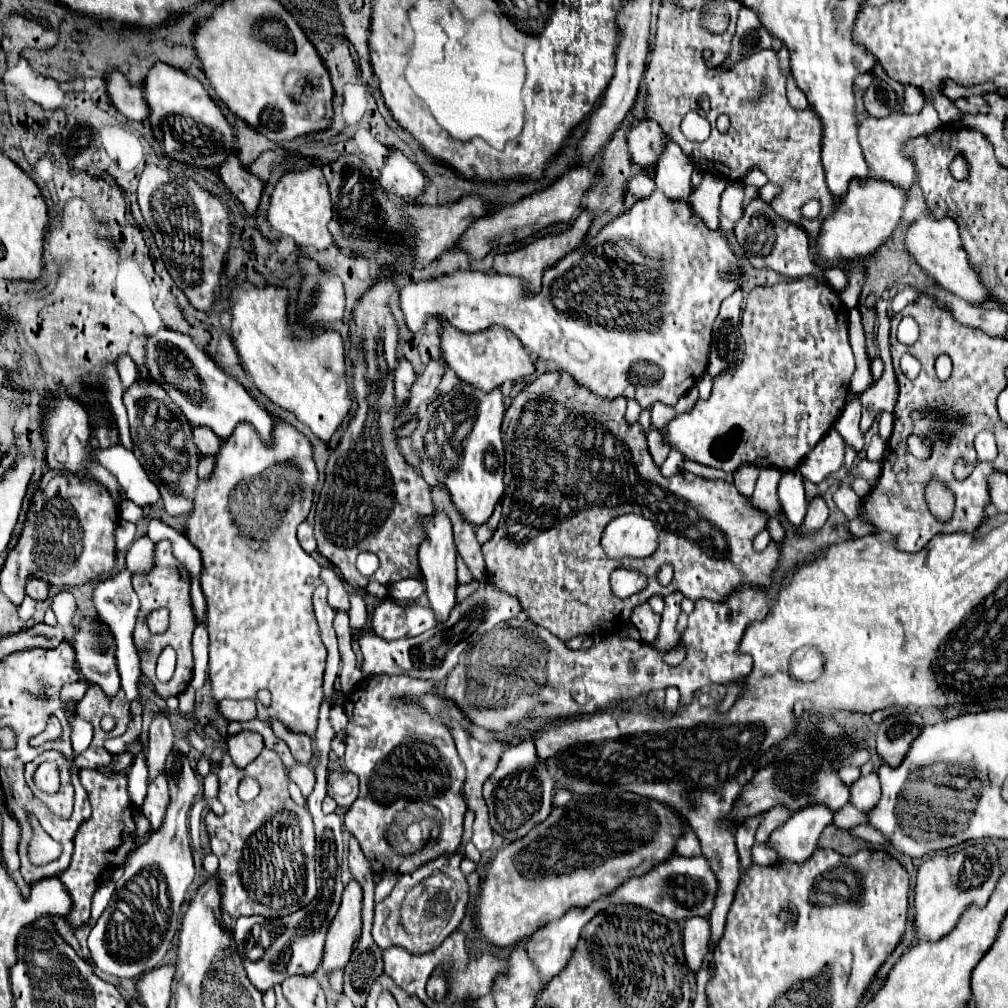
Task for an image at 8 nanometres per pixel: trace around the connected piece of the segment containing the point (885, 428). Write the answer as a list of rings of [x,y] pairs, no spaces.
[[[882,412],[882,414],[880,414],[880,436],[882,436],[884,440],[890,438],[892,424],[894,424],[894,416],[888,414],[888,412]]]

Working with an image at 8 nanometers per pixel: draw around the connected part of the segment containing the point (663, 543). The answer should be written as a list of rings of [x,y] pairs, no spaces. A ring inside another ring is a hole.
[[[560,370],[542,374],[528,384],[506,410],[502,430],[506,448],[506,490],[500,500],[502,518],[494,536],[482,544],[486,568],[500,568],[496,586],[508,594],[516,594],[528,618],[548,628],[562,642],[582,632],[604,630],[612,622],[614,630],[620,630],[628,622],[632,608],[646,602],[652,594],[668,596],[680,590],[692,602],[702,598],[718,602],[730,596],[738,584],[750,584],[750,588],[770,588],[780,558],[780,544],[770,540],[764,552],[756,552],[752,548],[754,536],[768,524],[768,514],[754,508],[750,498],[742,496],[730,482],[706,480],[690,472],[664,478],[660,468],[652,462],[640,424],[630,426],[624,420],[626,398],[598,398],[588,388],[574,382],[574,378],[566,376],[568,374]],[[552,432],[558,432],[564,438],[564,452],[552,448]],[[628,512],[644,514],[648,520],[656,522],[660,546],[648,558],[610,560],[600,546],[602,532],[610,520]],[[664,562],[674,566],[674,578],[668,586],[662,586],[656,580],[656,572]],[[618,566],[630,566],[644,572],[648,576],[648,588],[628,598],[614,596],[608,574]]]

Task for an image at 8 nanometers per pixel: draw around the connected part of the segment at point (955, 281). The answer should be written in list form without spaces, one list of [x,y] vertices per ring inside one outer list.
[[[920,218],[906,230],[906,246],[912,258],[920,264],[920,268],[932,276],[940,286],[944,286],[948,292],[960,296],[968,304],[980,304],[990,298],[990,290],[984,288],[980,276],[970,268],[968,254],[962,246],[962,238],[958,232],[958,226],[952,218]]]

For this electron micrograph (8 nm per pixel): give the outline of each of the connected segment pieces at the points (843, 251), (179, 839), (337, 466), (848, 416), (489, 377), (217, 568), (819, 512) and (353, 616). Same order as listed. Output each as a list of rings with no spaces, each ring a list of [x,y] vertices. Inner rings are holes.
[[[854,178],[848,186],[846,196],[842,196],[840,202],[836,204],[834,214],[824,218],[822,222],[820,234],[814,242],[818,258],[830,264],[868,258],[880,248],[880,244],[884,244],[884,240],[892,236],[892,232],[898,226],[902,208],[904,208],[904,192],[900,188],[894,188],[892,184],[874,178],[866,180]]]
[[[178,760],[176,766],[178,772],[168,776],[170,806],[162,828],[152,832],[148,842],[130,852],[122,866],[122,876],[116,882],[116,890],[88,936],[88,948],[96,968],[118,978],[140,978],[160,966],[172,946],[174,934],[178,932],[184,894],[194,878],[186,816],[194,796],[200,790],[200,780],[188,760]]]
[[[382,272],[382,278],[366,292],[362,300],[358,300],[352,308],[350,318],[350,342],[352,348],[348,352],[348,358],[354,366],[354,392],[358,402],[358,412],[348,424],[346,432],[342,434],[336,450],[330,454],[326,464],[326,484],[320,490],[318,504],[316,504],[316,516],[314,516],[314,536],[318,542],[318,552],[340,572],[342,580],[348,582],[354,588],[366,586],[368,578],[362,576],[356,568],[356,556],[360,552],[374,552],[380,558],[380,568],[376,570],[376,578],[388,586],[404,578],[422,578],[420,566],[418,566],[418,546],[424,540],[424,526],[422,518],[434,516],[434,504],[430,496],[430,486],[422,478],[422,474],[412,468],[396,442],[396,400],[394,400],[394,368],[398,366],[396,360],[396,324],[394,318],[386,306],[386,300],[390,294],[394,294],[394,284],[388,272]]]
[[[854,396],[854,400],[840,412],[840,418],[834,422],[834,430],[858,454],[864,452],[864,434],[860,432],[860,410],[860,400],[858,396]]]
[[[444,324],[440,346],[444,352],[446,364],[458,374],[458,378],[484,392],[492,392],[494,388],[502,386],[506,380],[510,380],[510,382],[524,380],[526,376],[534,374],[534,370],[536,370],[532,358],[524,350],[522,342],[514,334],[506,332],[506,328],[500,328],[500,326],[492,326],[478,334],[464,334],[464,332],[452,328],[450,324]]]
[[[276,422],[274,424],[274,444],[272,446],[264,446],[262,440],[258,438],[256,430],[250,424],[238,424],[232,432],[232,436],[228,440],[222,442],[220,452],[216,456],[216,468],[212,472],[212,476],[208,480],[200,480],[198,490],[196,490],[196,500],[194,500],[194,510],[188,516],[188,528],[186,528],[186,536],[188,540],[200,550],[202,554],[202,592],[206,596],[208,602],[208,614],[206,614],[206,628],[210,634],[210,682],[212,682],[212,694],[214,700],[220,702],[224,698],[232,698],[232,700],[256,700],[258,690],[266,688],[272,694],[272,700],[268,706],[258,704],[258,718],[264,722],[270,722],[270,718],[278,718],[284,726],[288,726],[294,732],[306,732],[308,736],[314,736],[314,730],[318,726],[318,710],[322,704],[322,674],[324,674],[324,664],[326,664],[326,648],[320,640],[320,632],[318,632],[318,624],[314,618],[314,606],[312,606],[312,592],[316,590],[316,586],[320,586],[320,564],[302,550],[302,546],[296,540],[296,526],[300,522],[306,520],[310,506],[312,506],[312,496],[314,496],[314,486],[318,482],[318,472],[312,460],[312,444],[290,424],[286,422]],[[230,516],[232,520],[238,524],[238,528],[246,534],[250,534],[250,530],[266,530],[266,528],[274,528],[280,518],[282,524],[278,524],[278,532],[274,532],[274,536],[270,536],[270,540],[246,540],[246,536],[242,536],[242,532],[238,532],[238,528],[234,528],[234,524],[230,524]]]
[[[820,496],[812,498],[812,502],[808,504],[808,512],[806,512],[806,532],[822,528],[826,518],[828,518],[828,504]]]
[[[358,592],[350,594],[350,628],[352,632],[358,632],[358,628],[368,628],[368,610]]]

